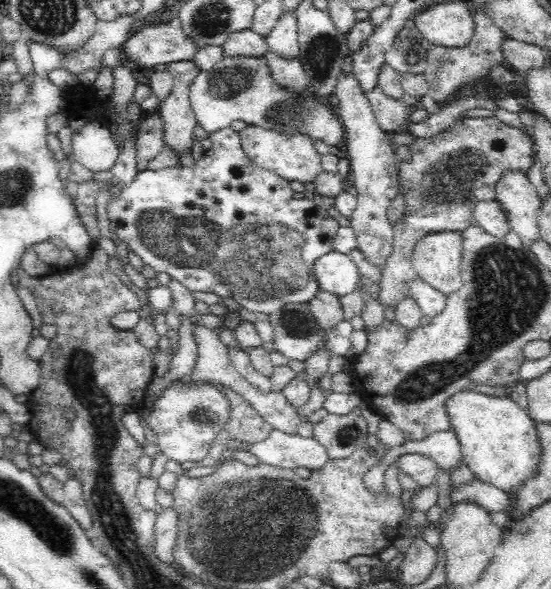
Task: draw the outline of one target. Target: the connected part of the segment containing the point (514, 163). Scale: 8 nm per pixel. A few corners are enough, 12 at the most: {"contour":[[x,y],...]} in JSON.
{"contour":[[493,117],[409,143],[404,215],[380,279],[396,307],[416,242],[462,231],[534,144]]}

